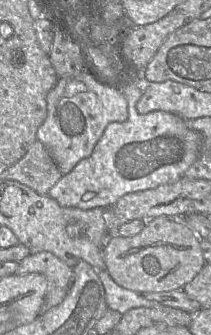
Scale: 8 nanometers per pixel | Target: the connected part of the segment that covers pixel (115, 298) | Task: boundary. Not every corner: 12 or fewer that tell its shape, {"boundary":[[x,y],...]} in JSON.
{"boundary":[[106,270],[97,271],[107,307],[124,314],[159,308],[159,302],[121,287]]}

